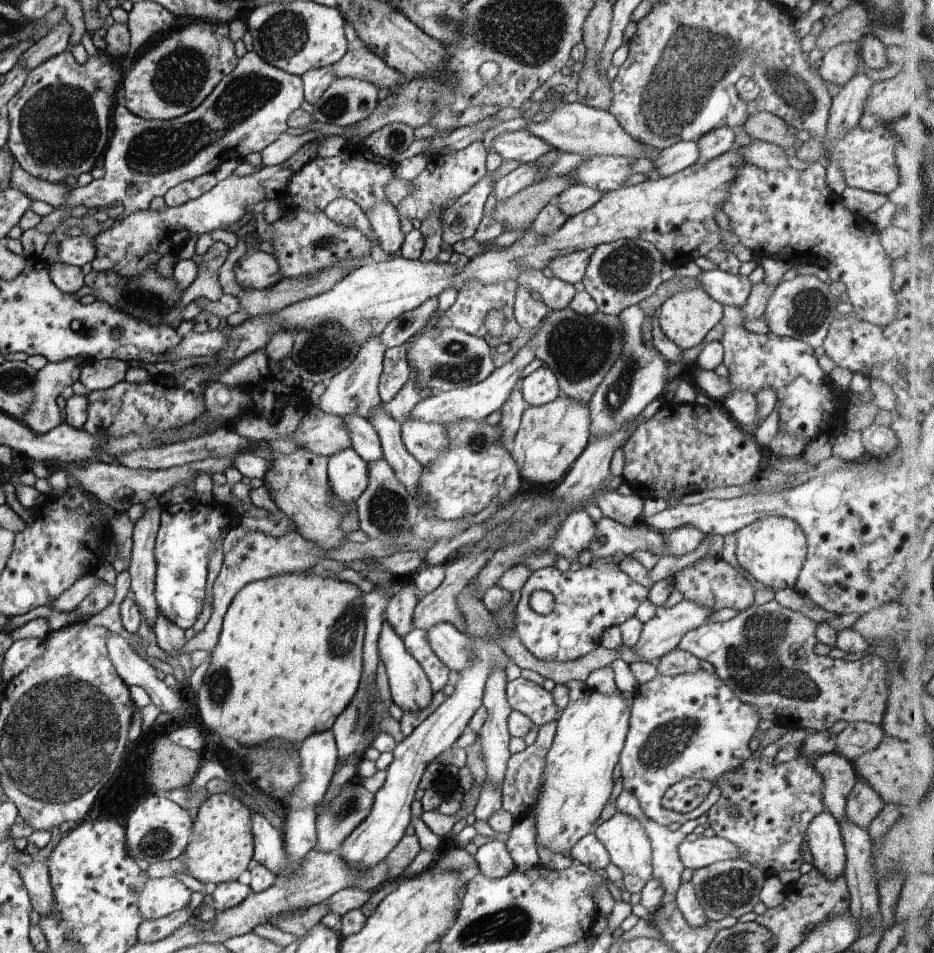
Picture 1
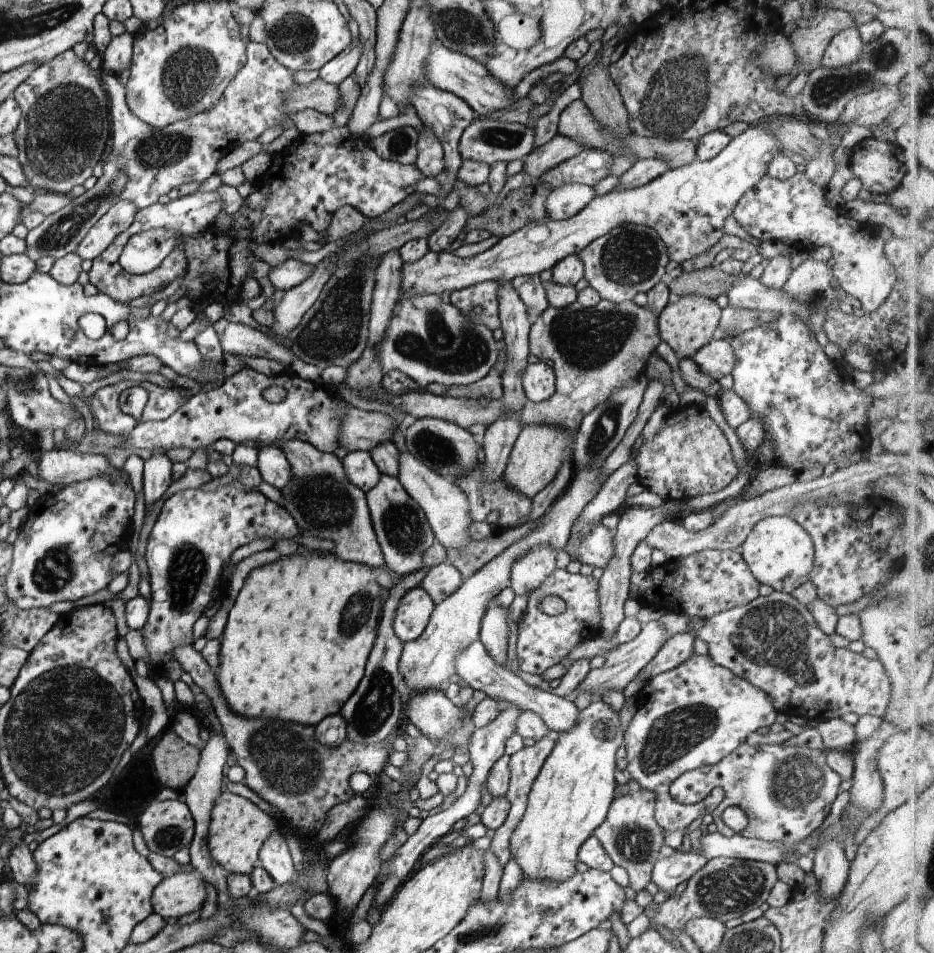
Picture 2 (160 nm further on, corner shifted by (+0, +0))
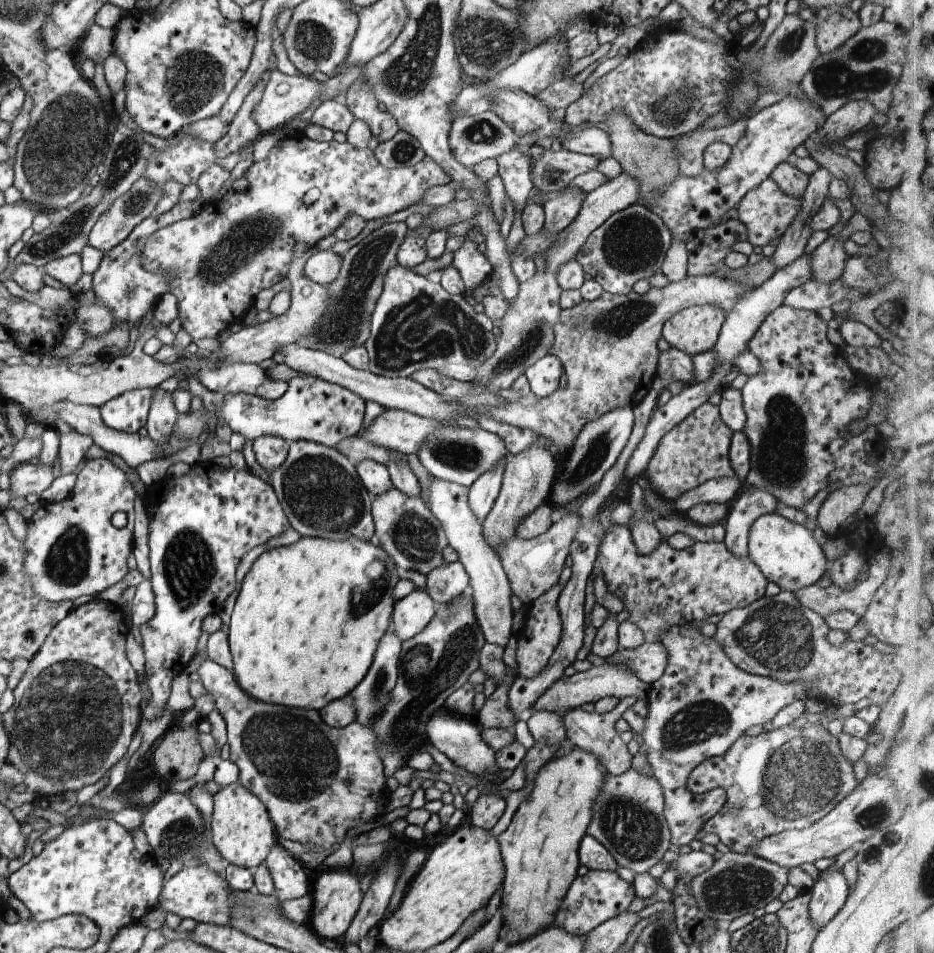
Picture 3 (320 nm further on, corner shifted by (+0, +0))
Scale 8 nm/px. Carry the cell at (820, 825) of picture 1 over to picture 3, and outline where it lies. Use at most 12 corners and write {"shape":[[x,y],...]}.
{"shape":[[827,868],[808,905],[818,932],[850,894],[842,870]]}

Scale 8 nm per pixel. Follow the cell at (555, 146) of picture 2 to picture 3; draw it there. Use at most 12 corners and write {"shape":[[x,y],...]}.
{"shape":[[598,127],[570,130],[557,147],[598,161],[613,156],[609,134]]}

